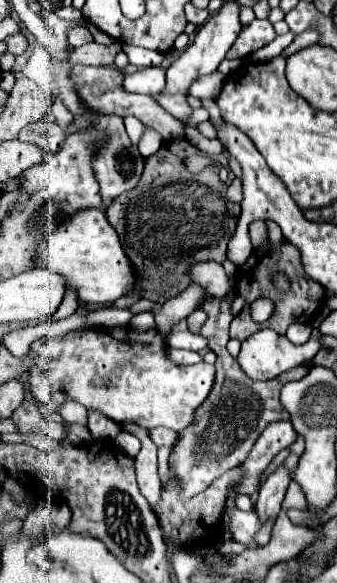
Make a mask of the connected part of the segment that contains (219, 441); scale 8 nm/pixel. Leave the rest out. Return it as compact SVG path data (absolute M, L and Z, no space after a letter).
M209 296L201 308L205 308L207 312L207 320L201 326L201 336L207 338L209 348L217 354L217 372L213 392L209 392L209 400L205 400L205 404L197 408L197 420L193 420L189 428L179 432L177 444L171 450L171 478L177 480L183 498L197 496L215 478L219 478L235 466L241 466L241 462L245 460L251 446L261 436L267 424L277 420L289 420L289 414L285 414L285 408L279 402L279 392L287 382L301 380L309 372L307 366L297 366L267 382L249 380L249 376L245 376L245 372L241 370L239 362L227 352L227 334L231 324L229 302L221 302Z

